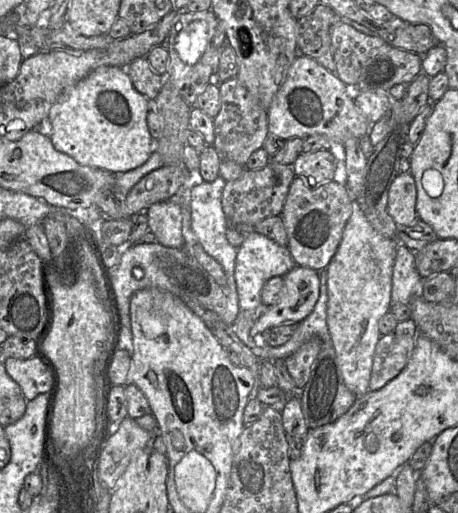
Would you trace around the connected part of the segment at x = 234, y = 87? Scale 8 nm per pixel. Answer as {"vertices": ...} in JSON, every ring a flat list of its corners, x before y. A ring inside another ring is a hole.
{"vertices":[[233,77,219,84,221,109,214,120,213,146,222,158,245,166,256,150,263,148,269,134,268,110,266,110,245,85]]}

